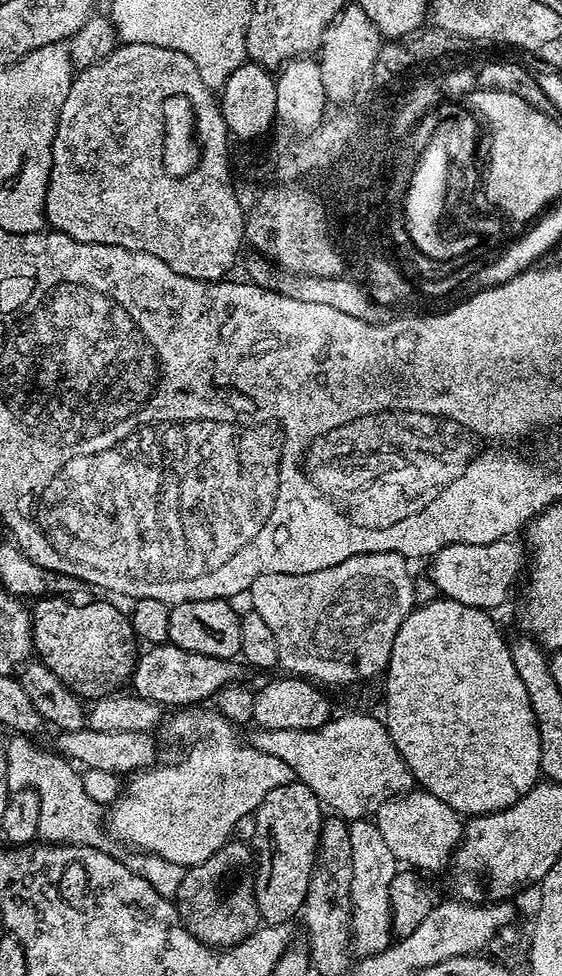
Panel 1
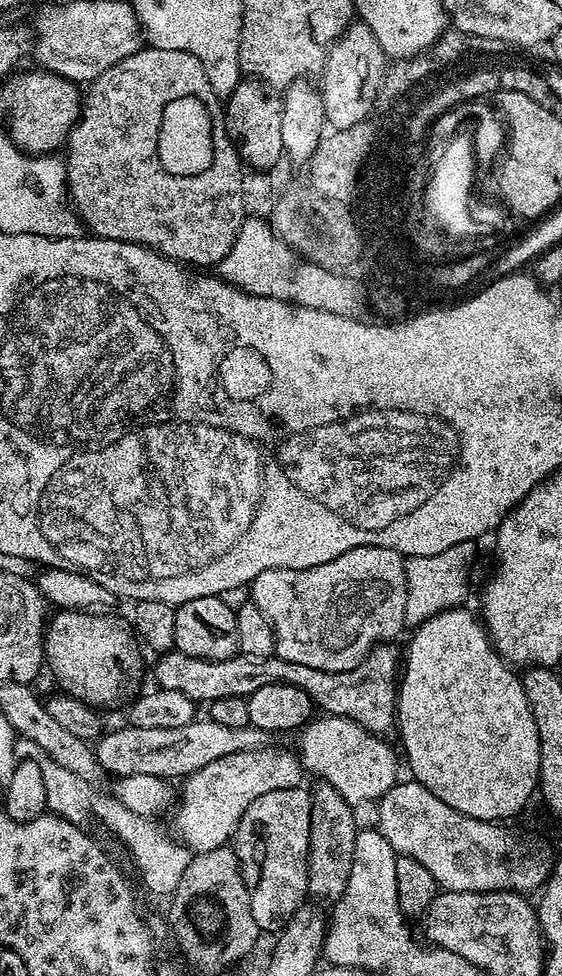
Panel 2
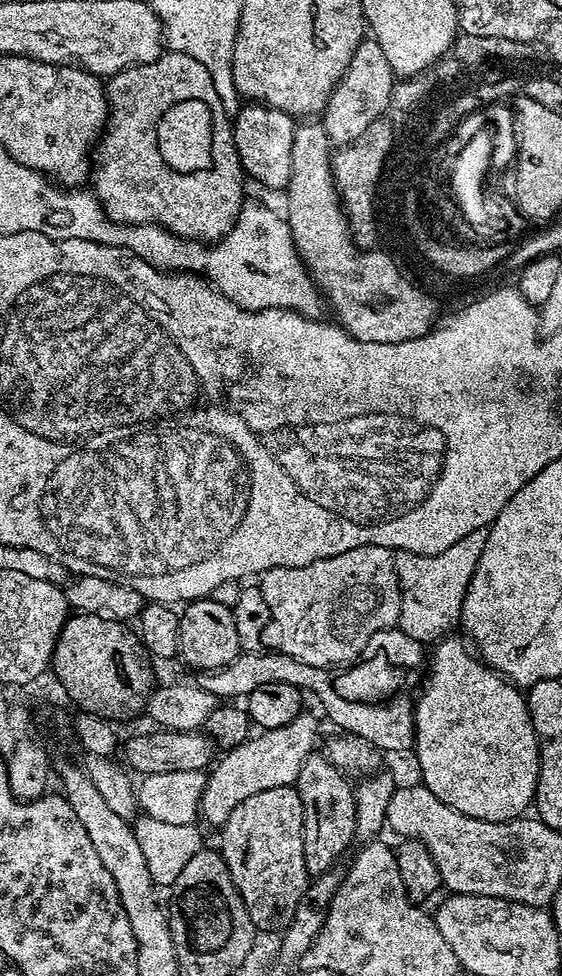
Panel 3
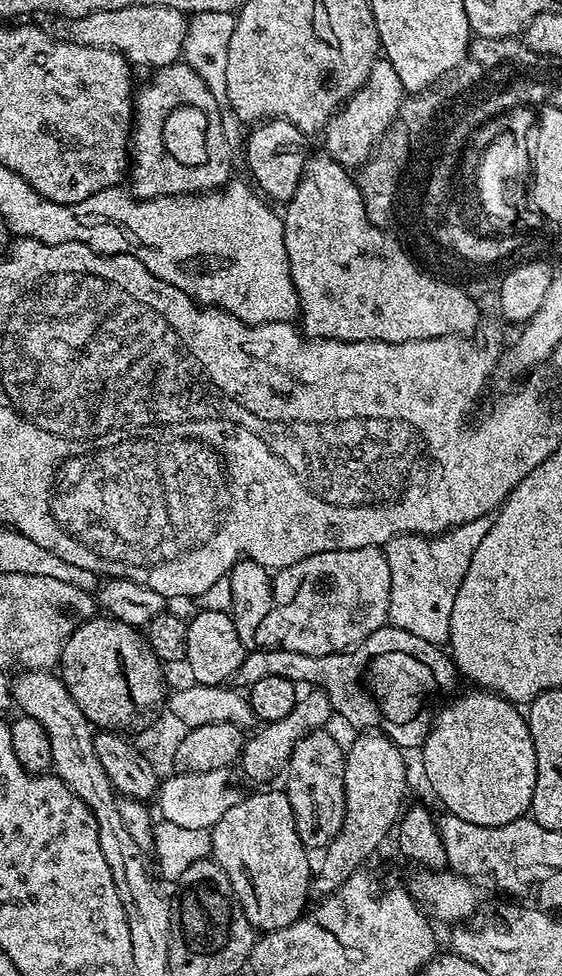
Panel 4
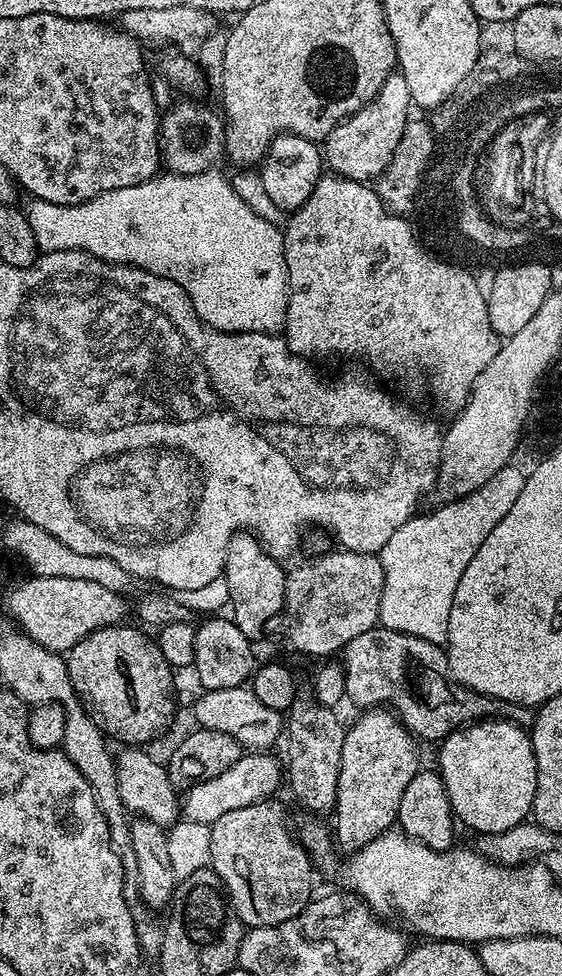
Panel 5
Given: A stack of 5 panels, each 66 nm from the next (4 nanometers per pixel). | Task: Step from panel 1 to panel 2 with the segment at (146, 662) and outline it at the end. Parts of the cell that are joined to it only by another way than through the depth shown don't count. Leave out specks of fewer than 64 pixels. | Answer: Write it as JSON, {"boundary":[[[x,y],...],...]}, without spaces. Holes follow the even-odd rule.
{"boundary":[[[388,642],[377,644],[369,652],[368,657],[358,667],[349,672],[314,670],[310,666],[302,666],[299,662],[286,662],[275,654],[265,660],[255,660],[249,656],[239,654],[225,660],[203,660],[173,650],[163,653],[159,657],[161,660],[156,664],[155,683],[166,690],[178,690],[178,694],[186,694],[186,698],[190,698],[193,702],[201,702],[200,700],[211,702],[218,698],[238,698],[239,696],[247,698],[250,694],[254,694],[254,690],[262,690],[262,686],[289,684],[306,690],[306,694],[310,694],[313,705],[321,713],[330,716],[345,716],[354,722],[358,722],[358,726],[362,726],[366,730],[377,734],[388,734],[388,731],[393,731],[396,728],[396,693],[398,691],[398,681],[402,675],[401,649],[392,647],[396,646]]]}

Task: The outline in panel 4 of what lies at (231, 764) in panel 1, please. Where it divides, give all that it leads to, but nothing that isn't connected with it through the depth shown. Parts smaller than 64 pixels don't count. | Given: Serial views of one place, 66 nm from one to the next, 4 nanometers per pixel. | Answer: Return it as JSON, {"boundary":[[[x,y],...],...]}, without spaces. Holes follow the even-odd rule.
{"boundary":[[[298,682],[295,686],[294,710],[290,710],[286,718],[278,718],[278,722],[264,724],[257,736],[249,735],[245,739],[238,764],[244,767],[245,774],[252,780],[268,780],[275,772],[283,773],[296,745],[311,737],[308,735],[318,731],[328,719],[333,719],[332,703],[324,688],[314,682]]]}

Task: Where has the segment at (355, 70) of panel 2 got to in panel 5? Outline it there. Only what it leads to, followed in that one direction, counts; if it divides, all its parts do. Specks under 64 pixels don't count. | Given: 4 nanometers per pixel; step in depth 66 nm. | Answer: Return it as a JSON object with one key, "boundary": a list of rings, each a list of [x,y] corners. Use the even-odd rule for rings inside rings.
{"boundary":[[[392,71],[369,104],[362,106],[338,126],[334,126],[334,130],[330,130],[330,134],[324,137],[322,160],[327,171],[347,180],[375,181],[391,161],[395,147],[410,121],[408,111],[413,111],[413,108],[406,78],[400,75],[399,71]]]}

